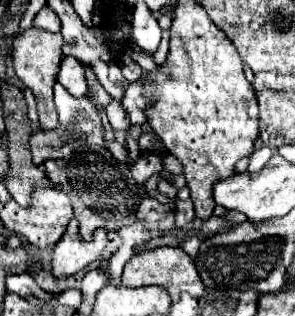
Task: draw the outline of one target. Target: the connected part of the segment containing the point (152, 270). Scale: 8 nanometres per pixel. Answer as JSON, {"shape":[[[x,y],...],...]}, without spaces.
{"shape":[[[161,246],[155,250],[145,250],[141,254],[135,254],[123,268],[123,286],[127,288],[139,288],[139,286],[149,286],[149,284],[157,284],[167,288],[167,292],[171,294],[171,300],[179,300],[179,296],[183,292],[199,298],[205,292],[205,286],[197,274],[197,268],[193,264],[193,258],[183,250],[183,248],[171,248],[171,246]]]}

